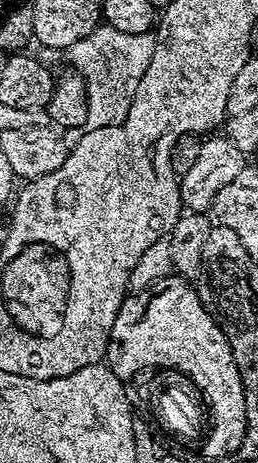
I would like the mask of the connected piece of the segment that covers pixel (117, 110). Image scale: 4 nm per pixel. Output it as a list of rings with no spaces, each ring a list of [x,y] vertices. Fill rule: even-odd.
[[[106,23],[71,46],[69,56],[80,69],[75,68],[87,88],[87,129],[113,125],[126,119],[129,107],[139,94],[139,84],[145,75],[145,67],[149,67],[149,59],[153,59],[154,50],[155,38],[151,33],[125,35],[125,31],[117,31]]]

